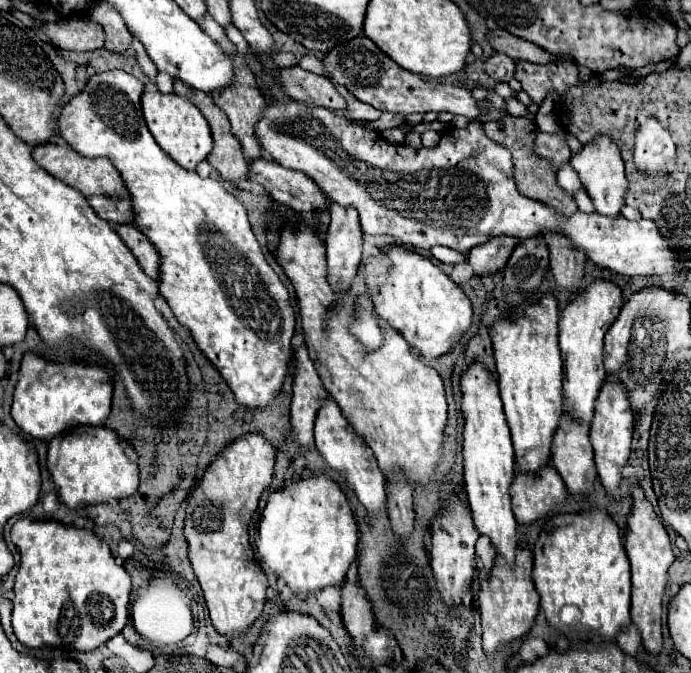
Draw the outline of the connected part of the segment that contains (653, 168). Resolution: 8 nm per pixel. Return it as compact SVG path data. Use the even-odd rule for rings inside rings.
M648 119L636 131L634 163L640 171L658 175L670 167L674 159L674 141L666 129L658 125L656 119Z

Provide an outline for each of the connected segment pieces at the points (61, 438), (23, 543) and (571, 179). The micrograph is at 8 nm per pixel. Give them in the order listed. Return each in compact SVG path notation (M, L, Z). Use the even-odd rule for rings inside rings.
M80 425L56 435L48 447L48 469L58 487L60 501L72 509L108 503L110 499L120 501L138 489L138 455L134 447L104 425Z
M18 519L12 525L12 543L20 551L20 567L14 583L12 627L18 641L26 647L74 647L78 651L92 651L118 635L128 623L128 601L132 579L122 565L116 563L106 541L88 529L68 527L58 521Z
M570 163L560 165L560 169L558 169L558 183L560 183L560 187L566 189L570 195L576 193L576 189L582 185L580 179L578 179L578 175L576 175L576 171L574 171L574 167L572 167Z

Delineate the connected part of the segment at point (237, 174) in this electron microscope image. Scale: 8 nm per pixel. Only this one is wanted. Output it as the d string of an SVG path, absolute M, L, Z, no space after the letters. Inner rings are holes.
M178 79L174 81L174 91L180 97L190 99L202 111L202 115L206 117L206 121L212 129L214 149L208 155L210 165L222 175L222 179L226 179L230 183L238 183L238 179L246 179L248 163L242 155L238 139L230 131L230 121L228 121L226 113L214 105L214 101L208 93L196 91L194 87L186 87Z

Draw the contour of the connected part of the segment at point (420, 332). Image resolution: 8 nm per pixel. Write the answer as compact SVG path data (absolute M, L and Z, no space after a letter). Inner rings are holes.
M392 243L388 247L382 247L378 255L372 255L362 261L360 275L364 277L366 291L372 295L374 309L382 321L392 325L396 331L404 335L410 347L416 347L424 357L436 359L452 349L464 335L464 331L470 327L472 321L472 305L470 299L464 295L464 291L440 269L436 267L428 257L406 249L398 243Z

